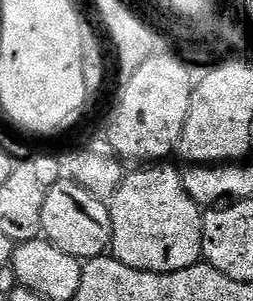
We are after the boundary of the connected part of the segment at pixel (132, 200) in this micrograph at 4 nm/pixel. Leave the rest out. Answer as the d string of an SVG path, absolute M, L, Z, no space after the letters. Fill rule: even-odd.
M147 165L124 174L117 193L109 201L111 208L110 254L129 269L141 269L158 275L189 269L203 259L203 211L200 204L189 197L183 184L180 168L171 165Z

